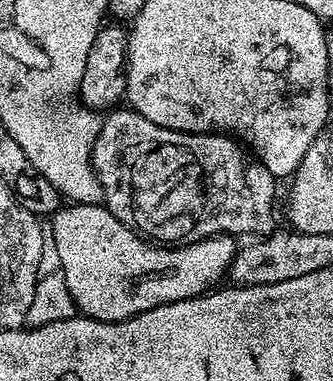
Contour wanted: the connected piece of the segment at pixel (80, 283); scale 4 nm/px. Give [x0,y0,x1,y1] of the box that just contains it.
[52,204,240,322]

